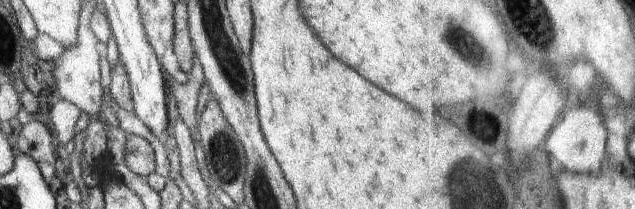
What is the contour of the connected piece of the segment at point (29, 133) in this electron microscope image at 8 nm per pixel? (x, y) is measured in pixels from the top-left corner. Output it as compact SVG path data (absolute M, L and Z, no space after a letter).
M33 118L23 124L18 140L16 140L18 154L30 156L36 162L42 173L42 178L48 184L51 178L60 172L56 146L57 143L52 129Z

